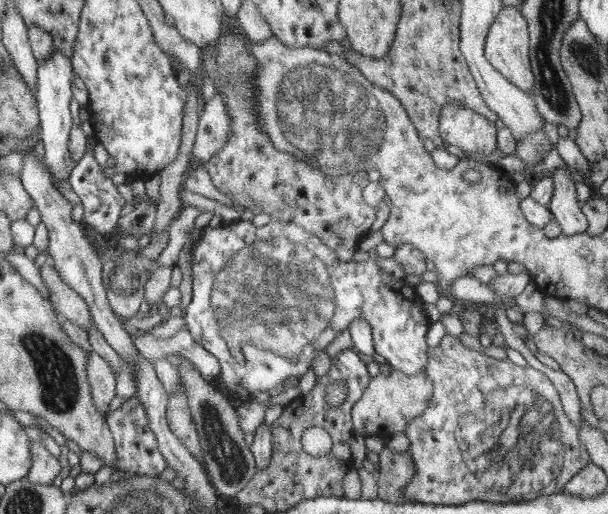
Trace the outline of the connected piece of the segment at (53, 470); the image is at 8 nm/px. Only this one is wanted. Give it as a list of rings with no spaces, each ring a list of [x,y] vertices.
[[[32,441],[30,445],[33,456],[31,456],[31,467],[27,479],[35,485],[51,485],[62,468],[58,459],[42,443]]]

